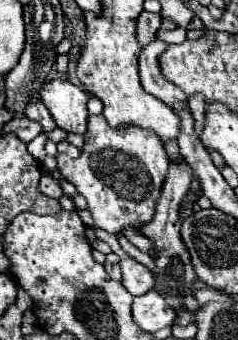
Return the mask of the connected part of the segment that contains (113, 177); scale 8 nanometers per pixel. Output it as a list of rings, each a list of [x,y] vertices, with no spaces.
[[[104,115],[88,117],[88,131],[84,133],[84,147],[78,159],[56,155],[58,173],[76,185],[78,193],[86,199],[94,225],[108,233],[122,233],[126,227],[142,227],[152,221],[156,201],[170,165],[164,145],[152,131],[122,127],[112,129]]]

